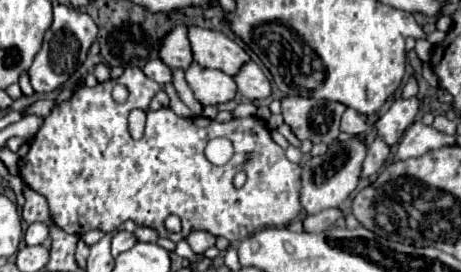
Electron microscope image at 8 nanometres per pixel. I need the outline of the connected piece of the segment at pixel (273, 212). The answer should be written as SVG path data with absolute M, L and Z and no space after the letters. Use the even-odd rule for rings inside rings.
M125 68L125 72L117 80L107 80L93 88L83 86L69 100L59 102L45 118L45 124L39 128L29 146L29 152L19 160L19 174L29 188L47 198L51 218L61 230L79 236L95 228L111 232L125 220L133 220L139 226L155 228L159 236L171 238L173 242L187 238L191 230L207 230L213 236L223 236L229 242L237 244L261 228L287 226L299 216L301 166L285 158L285 150L271 140L269 130L265 128L265 122L261 118L233 118L227 124L203 116L179 118L171 108L149 110L149 104L157 92L159 84L147 78L141 68ZM115 82L127 86L129 90L129 98L123 104L111 98ZM133 108L141 108L147 114L145 134L141 140L133 140L127 130L127 116ZM217 136L225 136L233 142L235 152L227 166L215 166L203 154L205 144ZM239 170L247 174L247 182L237 190L233 186L233 176ZM169 214L181 218L181 232L175 234L165 228L165 218Z

